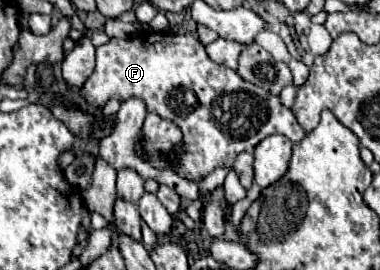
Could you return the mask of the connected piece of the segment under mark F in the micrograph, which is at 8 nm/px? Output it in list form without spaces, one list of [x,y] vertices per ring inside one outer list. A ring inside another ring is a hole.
[[[142,32],[126,40],[112,38],[108,44],[96,48],[96,68],[86,80],[82,94],[92,106],[104,106],[108,98],[118,98],[122,102],[130,96],[138,96],[146,102],[148,112],[156,112],[162,118],[176,122],[182,128],[182,142],[186,146],[186,158],[182,158],[182,170],[178,174],[194,182],[208,176],[218,166],[232,166],[234,158],[240,152],[254,152],[254,148],[272,134],[282,134],[290,142],[300,142],[306,134],[292,110],[280,102],[280,96],[242,80],[238,72],[212,62],[204,46],[192,34],[178,36],[162,32]],[[218,106],[222,110],[222,116],[214,118],[214,108]]]

